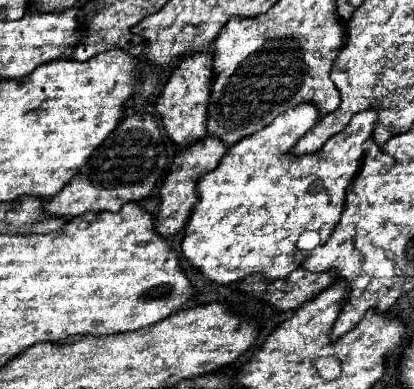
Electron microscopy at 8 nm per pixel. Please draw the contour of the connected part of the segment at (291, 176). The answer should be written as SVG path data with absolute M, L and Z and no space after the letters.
M305 102L283 112L275 122L255 132L253 136L247 136L233 144L227 152L229 156L223 158L213 172L199 178L199 202L191 210L185 228L185 238L181 244L183 256L191 262L193 268L203 272L205 278L217 284L231 284L257 272L267 280L275 280L289 276L293 270L303 267L309 252L325 244L327 236L331 236L331 232L339 224L341 212L345 208L345 192L357 172L361 172L365 160L365 140L371 138L377 116L379 108L367 108L355 114L347 128L329 138L319 152L297 156L291 154L293 146L321 118L319 108L313 102Z

